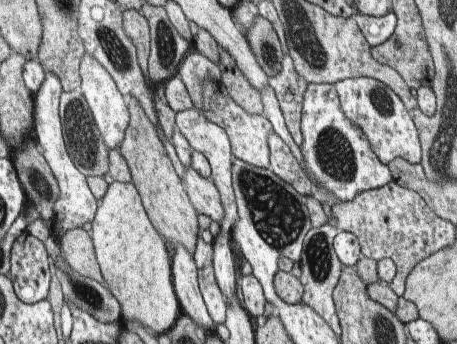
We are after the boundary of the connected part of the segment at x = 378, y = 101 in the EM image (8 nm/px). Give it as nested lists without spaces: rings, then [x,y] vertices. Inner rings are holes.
[[[349,78],[333,84],[339,92],[340,106],[344,114],[356,122],[368,136],[368,142],[379,158],[385,163],[395,158],[404,158],[410,164],[418,164],[421,159],[420,140],[414,122],[398,95],[379,80],[371,78]]]

